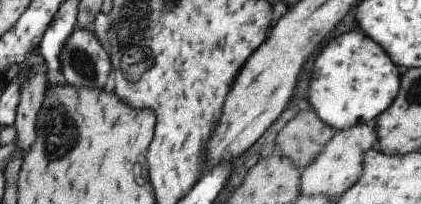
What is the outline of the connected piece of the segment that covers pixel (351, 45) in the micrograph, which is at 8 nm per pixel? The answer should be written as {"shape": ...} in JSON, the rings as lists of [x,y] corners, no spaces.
{"shape":[[[345,32],[315,57],[309,82],[305,82],[307,102],[327,126],[337,132],[369,122],[382,113],[395,98],[401,69],[393,66],[385,51],[362,32]]]}

